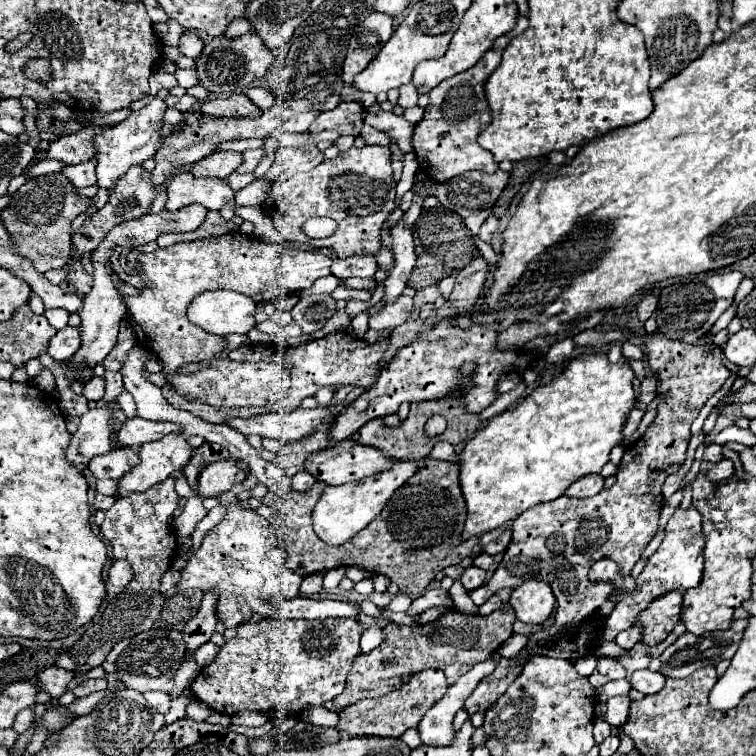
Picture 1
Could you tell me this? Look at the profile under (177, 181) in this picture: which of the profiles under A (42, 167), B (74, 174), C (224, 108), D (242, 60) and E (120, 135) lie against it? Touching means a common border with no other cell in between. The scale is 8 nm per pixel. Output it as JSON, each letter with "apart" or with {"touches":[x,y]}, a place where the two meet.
{"A":"apart","B":"apart","C":"apart","D":"apart","E":"apart"}

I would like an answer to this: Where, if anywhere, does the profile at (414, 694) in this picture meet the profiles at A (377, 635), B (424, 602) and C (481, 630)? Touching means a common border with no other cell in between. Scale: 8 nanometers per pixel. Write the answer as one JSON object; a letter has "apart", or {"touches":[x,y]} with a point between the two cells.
{"A":"apart","B":"apart","C":{"touches":[401,686]}}

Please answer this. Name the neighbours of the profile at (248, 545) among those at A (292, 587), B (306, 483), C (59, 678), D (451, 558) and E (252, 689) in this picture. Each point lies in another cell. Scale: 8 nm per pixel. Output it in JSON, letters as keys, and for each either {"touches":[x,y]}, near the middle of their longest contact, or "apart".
{"A":{"touches":[289,597]},"B":"apart","C":"apart","D":{"touches":[272,527]},"E":{"touches":[308,619]}}

